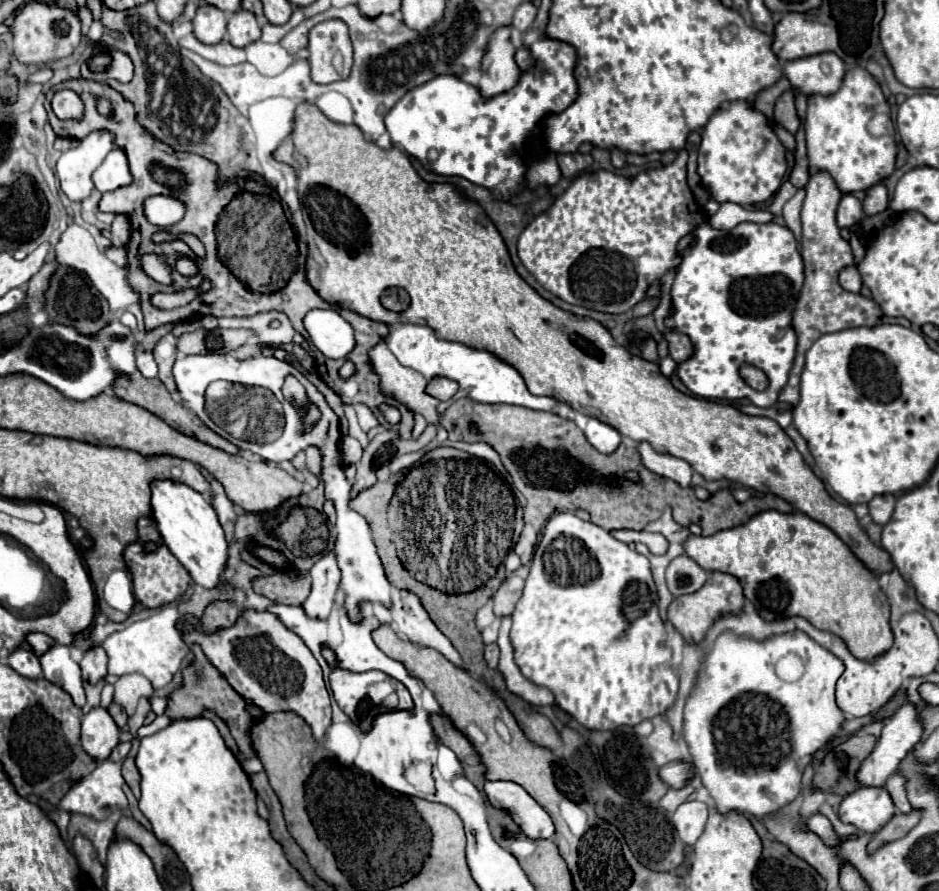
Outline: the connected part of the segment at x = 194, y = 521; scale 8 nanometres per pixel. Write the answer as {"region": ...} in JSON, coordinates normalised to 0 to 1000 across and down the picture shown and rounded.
{"region":[[[182,538],[161,540],[159,547],[161,547],[161,578],[178,616],[203,643],[210,657],[225,661],[231,654],[237,654],[235,641],[242,630],[244,612],[225,562],[216,558],[212,551]]]}

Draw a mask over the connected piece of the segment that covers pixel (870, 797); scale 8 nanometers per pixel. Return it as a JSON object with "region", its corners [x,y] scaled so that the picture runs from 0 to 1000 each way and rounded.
{"region":[[[919,881],[904,890],[894,906],[896,921],[911,926],[919,935],[936,933],[951,915],[953,901],[942,883]]]}

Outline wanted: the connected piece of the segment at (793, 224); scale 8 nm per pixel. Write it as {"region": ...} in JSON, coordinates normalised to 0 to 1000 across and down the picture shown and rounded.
{"region":[[[851,212],[847,217],[845,223],[840,223],[834,232],[834,246],[838,250],[838,255],[845,259],[847,268],[853,270],[853,246],[851,246],[851,237],[853,237],[853,230],[855,230],[855,221],[857,221],[857,212]]]}

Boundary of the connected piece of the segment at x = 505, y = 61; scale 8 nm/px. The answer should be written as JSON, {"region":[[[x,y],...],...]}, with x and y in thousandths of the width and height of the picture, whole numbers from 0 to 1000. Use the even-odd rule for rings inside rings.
{"region":[[[534,30],[523,39],[521,57],[514,64],[510,102],[514,109],[527,109],[527,104],[540,104],[548,91],[553,91],[553,75],[546,68],[548,53],[542,46],[544,30]]]}

